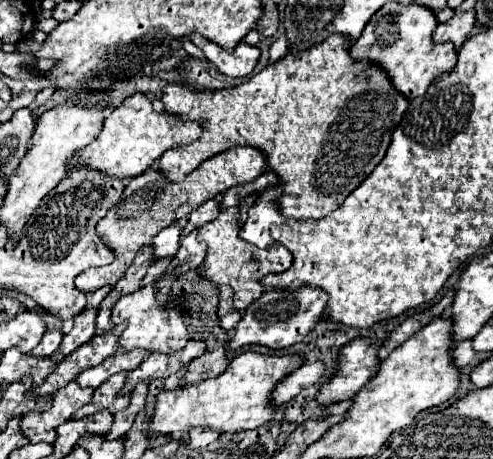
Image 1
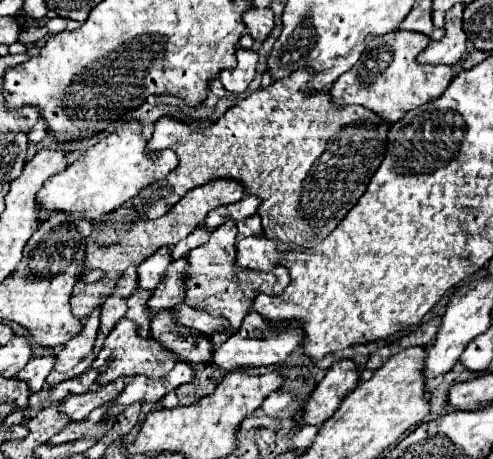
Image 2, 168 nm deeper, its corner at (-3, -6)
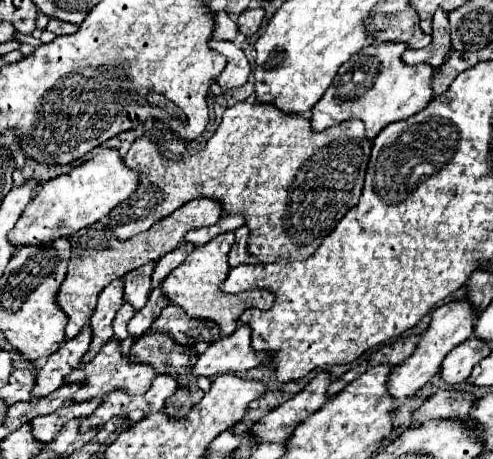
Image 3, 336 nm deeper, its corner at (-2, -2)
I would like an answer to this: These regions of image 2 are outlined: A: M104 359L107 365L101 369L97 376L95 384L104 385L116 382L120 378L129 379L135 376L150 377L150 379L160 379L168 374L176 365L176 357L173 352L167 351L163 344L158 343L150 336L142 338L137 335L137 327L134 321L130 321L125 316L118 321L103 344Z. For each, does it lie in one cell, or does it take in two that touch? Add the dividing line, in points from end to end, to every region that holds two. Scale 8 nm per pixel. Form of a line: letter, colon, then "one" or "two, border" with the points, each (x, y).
A: one

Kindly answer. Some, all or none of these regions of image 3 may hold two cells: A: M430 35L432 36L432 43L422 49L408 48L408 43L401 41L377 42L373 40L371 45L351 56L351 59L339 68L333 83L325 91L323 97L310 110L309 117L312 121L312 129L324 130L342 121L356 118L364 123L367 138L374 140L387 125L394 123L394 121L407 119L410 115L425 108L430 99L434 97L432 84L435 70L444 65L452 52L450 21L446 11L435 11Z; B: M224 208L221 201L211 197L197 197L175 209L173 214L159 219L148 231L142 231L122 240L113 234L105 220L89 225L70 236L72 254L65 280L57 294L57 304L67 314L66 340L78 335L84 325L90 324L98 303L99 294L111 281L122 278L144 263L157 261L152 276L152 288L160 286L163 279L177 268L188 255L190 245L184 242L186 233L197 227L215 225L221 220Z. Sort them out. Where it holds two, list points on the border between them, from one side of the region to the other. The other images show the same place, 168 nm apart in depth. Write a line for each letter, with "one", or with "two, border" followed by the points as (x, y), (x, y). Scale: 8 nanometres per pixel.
A: two, border (408, 48), (401, 54), (401, 58), (404, 61), (411, 65), (424, 62), (436, 69)
B: two, border (184, 242), (168, 253), (165, 253), (157, 261)

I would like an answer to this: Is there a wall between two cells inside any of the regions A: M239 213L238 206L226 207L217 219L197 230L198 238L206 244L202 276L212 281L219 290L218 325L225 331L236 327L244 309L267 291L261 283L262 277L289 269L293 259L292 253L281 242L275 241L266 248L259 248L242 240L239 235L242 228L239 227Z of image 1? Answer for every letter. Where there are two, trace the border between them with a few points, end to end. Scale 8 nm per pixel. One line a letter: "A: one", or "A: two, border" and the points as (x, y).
A: two, border (217, 286), (226, 283), (232, 289), (232, 304), (241, 312)

